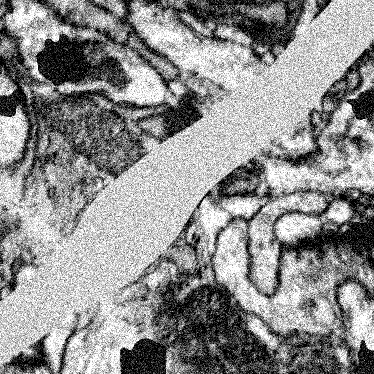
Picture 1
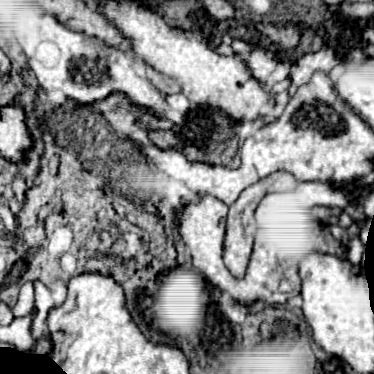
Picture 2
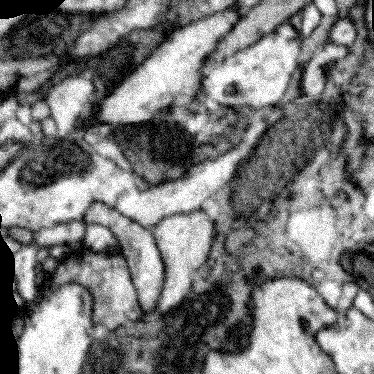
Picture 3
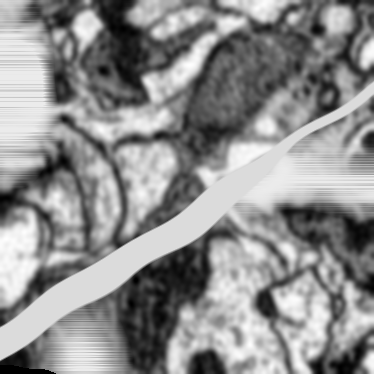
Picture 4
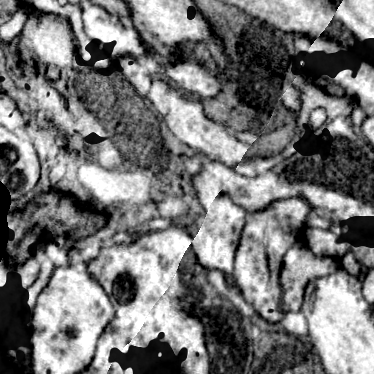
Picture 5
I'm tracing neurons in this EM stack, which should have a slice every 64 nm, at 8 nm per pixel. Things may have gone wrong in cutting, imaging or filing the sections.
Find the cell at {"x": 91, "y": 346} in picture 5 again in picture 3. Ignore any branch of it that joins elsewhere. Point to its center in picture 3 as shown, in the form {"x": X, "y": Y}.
{"x": 357, "y": 347}

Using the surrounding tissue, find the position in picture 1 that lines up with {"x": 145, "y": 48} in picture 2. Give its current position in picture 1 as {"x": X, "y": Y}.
{"x": 135, "y": 36}

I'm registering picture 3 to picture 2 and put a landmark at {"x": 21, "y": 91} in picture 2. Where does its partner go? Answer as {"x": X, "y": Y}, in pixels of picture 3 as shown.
{"x": 344, "y": 99}

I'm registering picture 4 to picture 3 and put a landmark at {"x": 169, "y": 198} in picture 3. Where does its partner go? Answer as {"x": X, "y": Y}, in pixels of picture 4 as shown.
{"x": 129, "y": 130}

